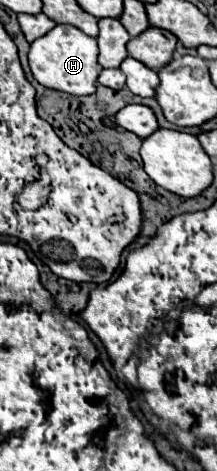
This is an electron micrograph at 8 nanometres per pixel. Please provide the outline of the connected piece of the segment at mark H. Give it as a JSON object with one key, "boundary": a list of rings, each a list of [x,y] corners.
{"boundary":[[[56,25],[50,33],[36,39],[30,45],[30,69],[34,79],[48,87],[70,95],[92,95],[96,93],[98,85],[98,49],[96,39],[88,37],[76,27],[70,25]]]}

